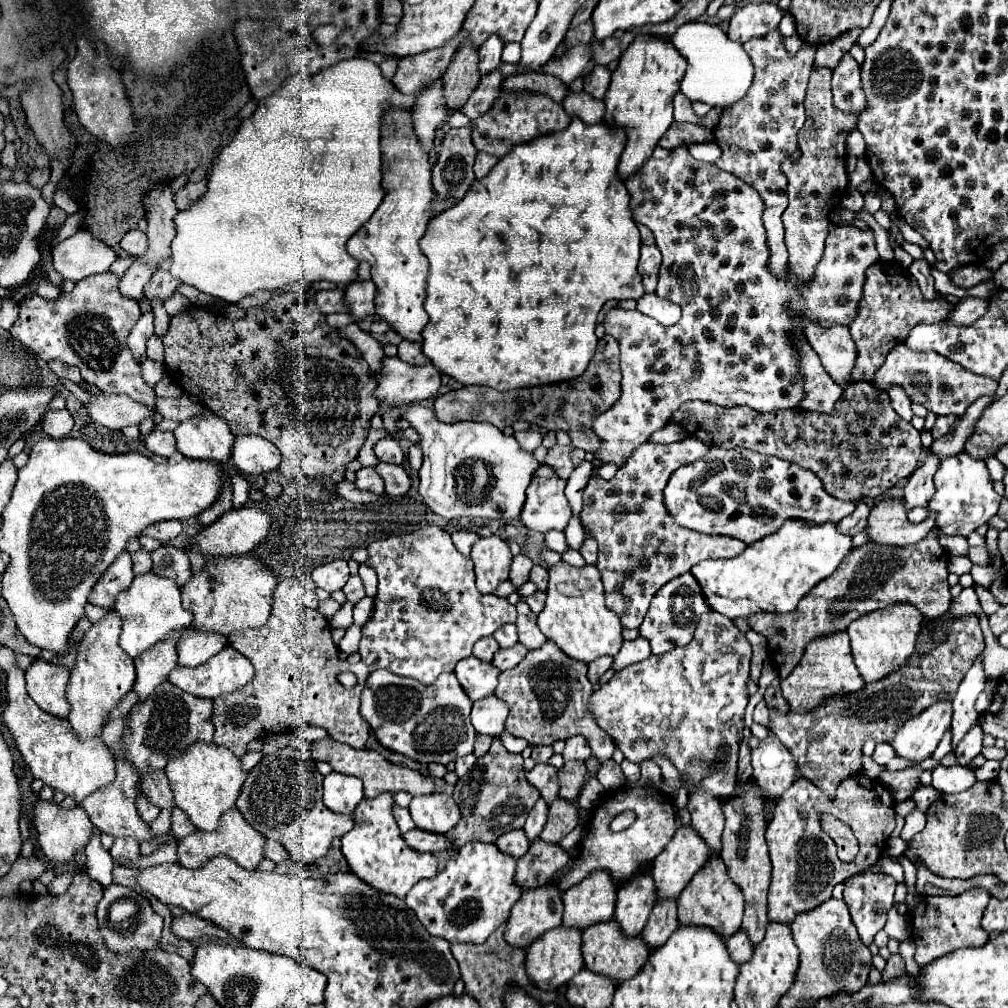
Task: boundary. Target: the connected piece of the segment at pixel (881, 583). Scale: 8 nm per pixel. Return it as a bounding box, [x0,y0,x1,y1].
[747,529,951,677]

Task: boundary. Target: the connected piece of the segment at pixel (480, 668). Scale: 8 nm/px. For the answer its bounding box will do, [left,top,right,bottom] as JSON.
[455,657,501,701]

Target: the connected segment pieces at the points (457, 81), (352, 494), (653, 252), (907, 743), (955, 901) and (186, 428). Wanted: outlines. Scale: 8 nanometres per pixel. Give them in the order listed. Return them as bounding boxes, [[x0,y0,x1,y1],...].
[[443,45,479,109],[335,479,379,503],[639,245,661,293],[891,701,951,761],[911,889,991,965],[173,409,233,463]]

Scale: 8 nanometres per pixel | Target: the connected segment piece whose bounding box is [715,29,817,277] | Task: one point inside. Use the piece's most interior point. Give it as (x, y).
(759, 132)

